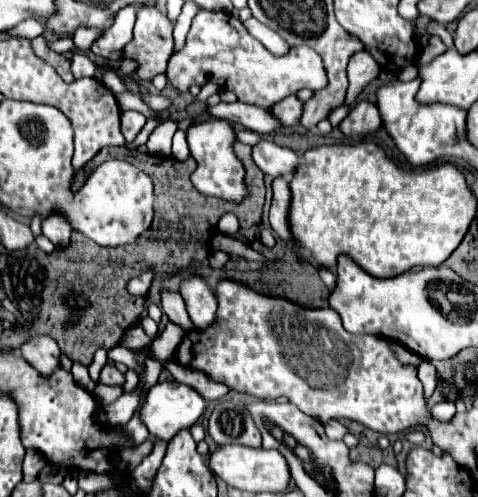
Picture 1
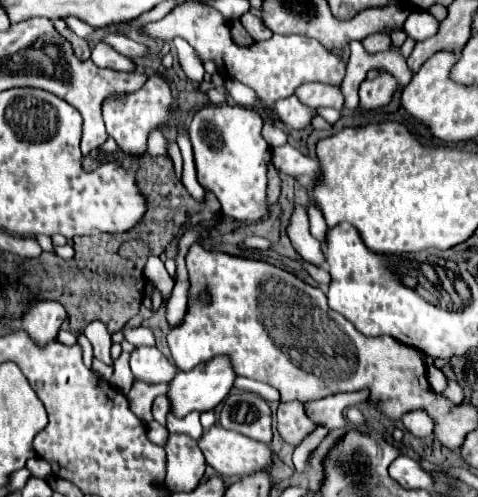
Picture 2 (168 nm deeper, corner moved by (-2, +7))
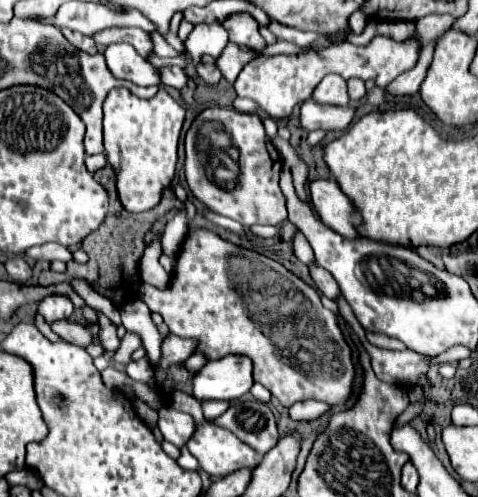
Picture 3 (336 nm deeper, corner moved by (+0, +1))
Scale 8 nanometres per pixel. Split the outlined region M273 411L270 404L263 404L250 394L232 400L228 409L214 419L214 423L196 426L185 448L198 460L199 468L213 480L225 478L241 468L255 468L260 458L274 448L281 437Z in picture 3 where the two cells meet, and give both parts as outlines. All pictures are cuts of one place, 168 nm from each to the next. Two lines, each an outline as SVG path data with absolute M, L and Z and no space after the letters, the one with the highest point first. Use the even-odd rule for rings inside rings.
M247 394L230 401L228 409L214 419L214 424L232 431L261 458L281 437L273 411L270 404L263 404Z
M211 422L197 425L185 448L213 480L241 468L255 468L260 461L256 452L232 431Z

